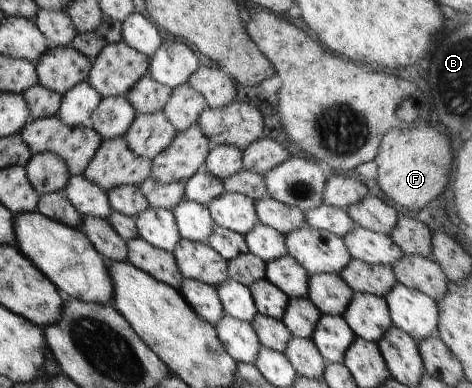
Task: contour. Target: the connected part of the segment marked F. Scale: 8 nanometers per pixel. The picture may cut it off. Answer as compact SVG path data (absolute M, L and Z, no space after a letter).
M416 127L406 131L390 129L380 143L376 163L378 163L376 181L386 199L417 213L432 199L442 195L450 181L452 173L450 139L432 127Z

